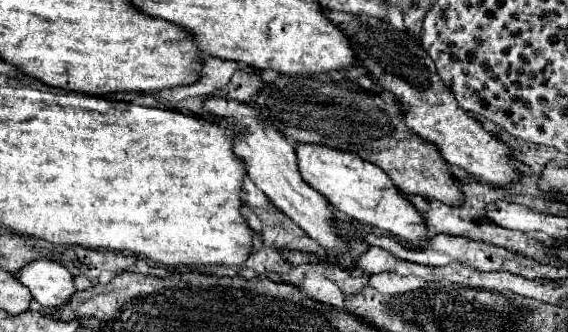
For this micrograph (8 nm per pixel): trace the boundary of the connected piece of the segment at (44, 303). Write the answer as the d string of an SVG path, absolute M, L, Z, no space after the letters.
M49 259L27 263L17 273L17 279L31 291L33 299L43 309L57 309L75 293L73 275L63 265Z

